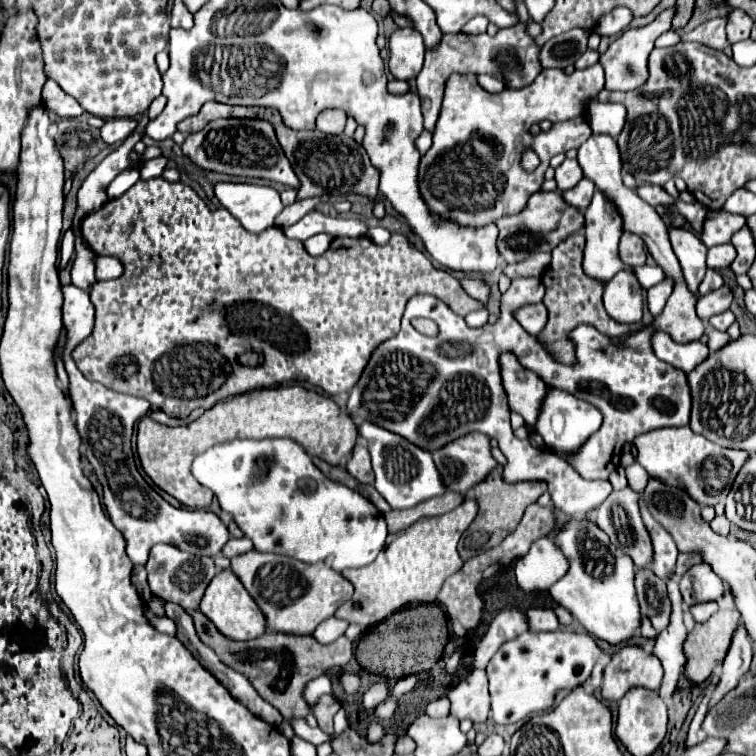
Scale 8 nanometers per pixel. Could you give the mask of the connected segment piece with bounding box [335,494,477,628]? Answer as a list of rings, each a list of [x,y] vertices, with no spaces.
[[[469,494],[463,500],[463,504],[459,504],[455,510],[441,516],[423,516],[409,528],[397,534],[389,534],[387,546],[377,556],[375,562],[357,570],[341,572],[353,584],[355,592],[351,598],[353,602],[345,602],[335,612],[335,616],[347,620],[349,624],[359,624],[367,628],[379,624],[401,606],[433,602],[445,578],[455,574],[463,566],[463,560],[457,554],[457,542],[473,522],[475,514],[477,514],[477,502]]]

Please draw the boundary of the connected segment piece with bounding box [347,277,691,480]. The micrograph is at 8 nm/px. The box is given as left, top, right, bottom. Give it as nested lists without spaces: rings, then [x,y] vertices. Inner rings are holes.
[[[535,277],[513,280],[509,289],[502,294],[501,314],[497,318],[497,322],[485,324],[481,328],[469,328],[461,316],[457,316],[453,310],[449,310],[449,306],[445,302],[437,300],[435,296],[429,296],[429,294],[413,296],[407,302],[399,334],[381,342],[381,346],[377,346],[373,350],[369,364],[363,368],[359,382],[353,386],[353,390],[349,394],[347,412],[351,416],[361,416],[367,422],[383,426],[385,430],[401,434],[407,440],[411,440],[413,444],[417,444],[429,452],[445,446],[447,442],[451,442],[467,432],[473,432],[473,430],[479,430],[495,440],[511,440],[513,430],[509,424],[509,404],[507,404],[507,396],[505,396],[499,366],[497,366],[499,352],[509,350],[509,352],[517,354],[519,362],[525,368],[533,370],[547,386],[567,390],[573,396],[577,396],[589,404],[595,404],[595,408],[601,410],[601,414],[603,414],[601,428],[593,436],[589,436],[589,442],[585,442],[577,450],[577,454],[565,456],[565,452],[557,452],[557,456],[561,456],[567,464],[571,464],[587,480],[607,480],[609,472],[615,470],[615,462],[613,462],[615,446],[619,452],[623,442],[627,442],[627,440],[631,442],[637,434],[643,434],[643,432],[649,432],[655,428],[665,428],[669,424],[689,424],[691,394],[689,394],[689,386],[687,386],[687,374],[677,368],[669,368],[669,364],[661,362],[653,354],[653,350],[649,346],[649,338],[651,338],[653,330],[645,328],[643,332],[637,332],[635,336],[631,336],[623,344],[613,346],[609,342],[609,338],[599,334],[593,326],[581,324],[569,336],[569,340],[573,340],[573,346],[575,346],[575,358],[577,358],[575,364],[561,364],[559,360],[555,360],[555,356],[543,344],[539,344],[537,336],[527,334],[512,313],[525,304],[537,304],[542,301],[545,287],[540,281],[540,278]],[[415,316],[435,320],[439,326],[439,334],[435,338],[427,338],[423,334],[419,334],[409,322]]]

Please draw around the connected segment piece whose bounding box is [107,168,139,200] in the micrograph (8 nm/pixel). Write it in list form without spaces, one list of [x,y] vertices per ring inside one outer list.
[[[123,170],[111,184],[109,184],[109,188],[107,188],[107,196],[109,196],[109,200],[113,200],[113,198],[119,198],[123,192],[127,192],[135,182],[139,180],[139,172],[137,170]]]

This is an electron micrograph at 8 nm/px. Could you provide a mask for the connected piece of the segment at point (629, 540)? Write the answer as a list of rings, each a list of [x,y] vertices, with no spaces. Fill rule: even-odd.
[[[629,486],[625,490],[613,490],[607,496],[607,500],[597,508],[595,522],[611,538],[611,542],[635,562],[635,566],[639,566],[639,568],[649,566],[651,556],[653,556],[653,546],[651,546],[651,540],[649,540],[649,532],[645,530],[643,520],[641,520],[639,492],[631,490]]]

